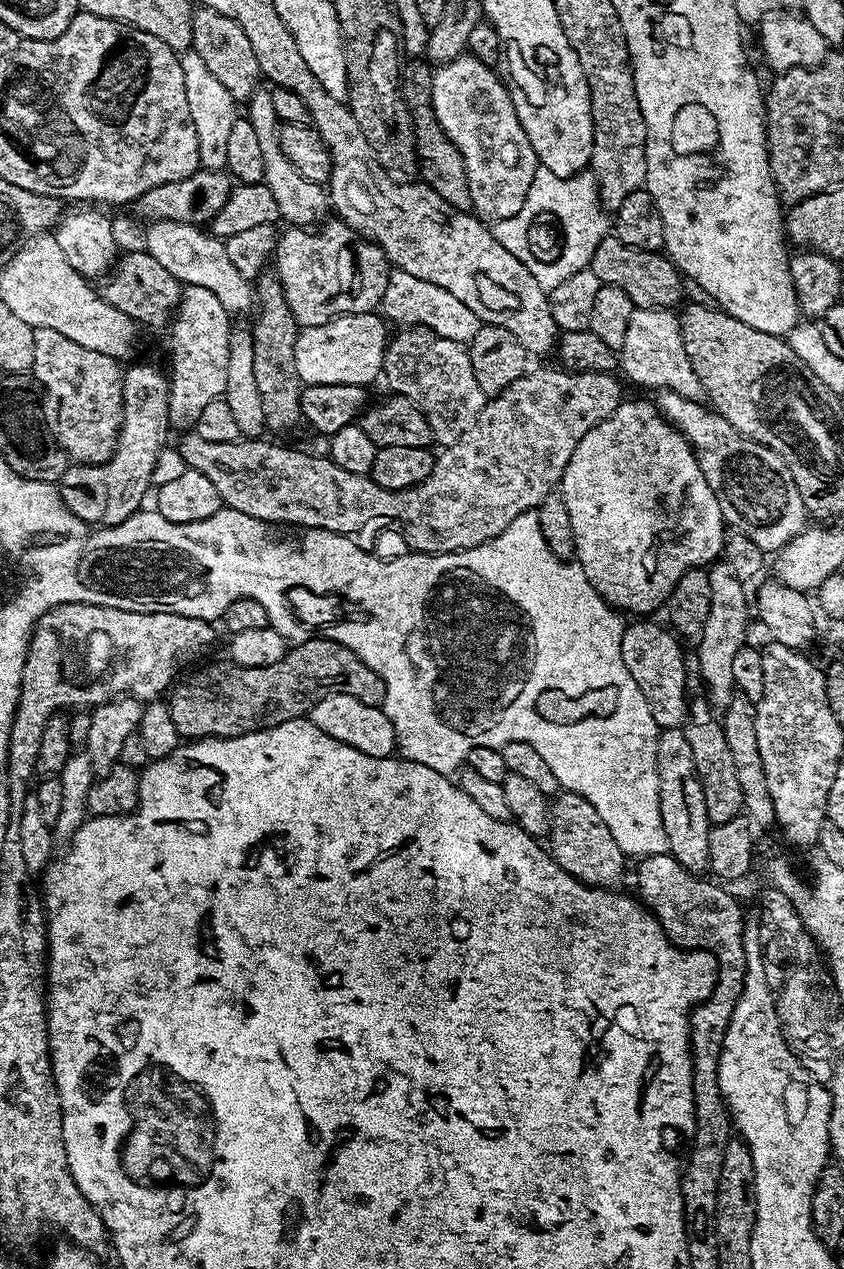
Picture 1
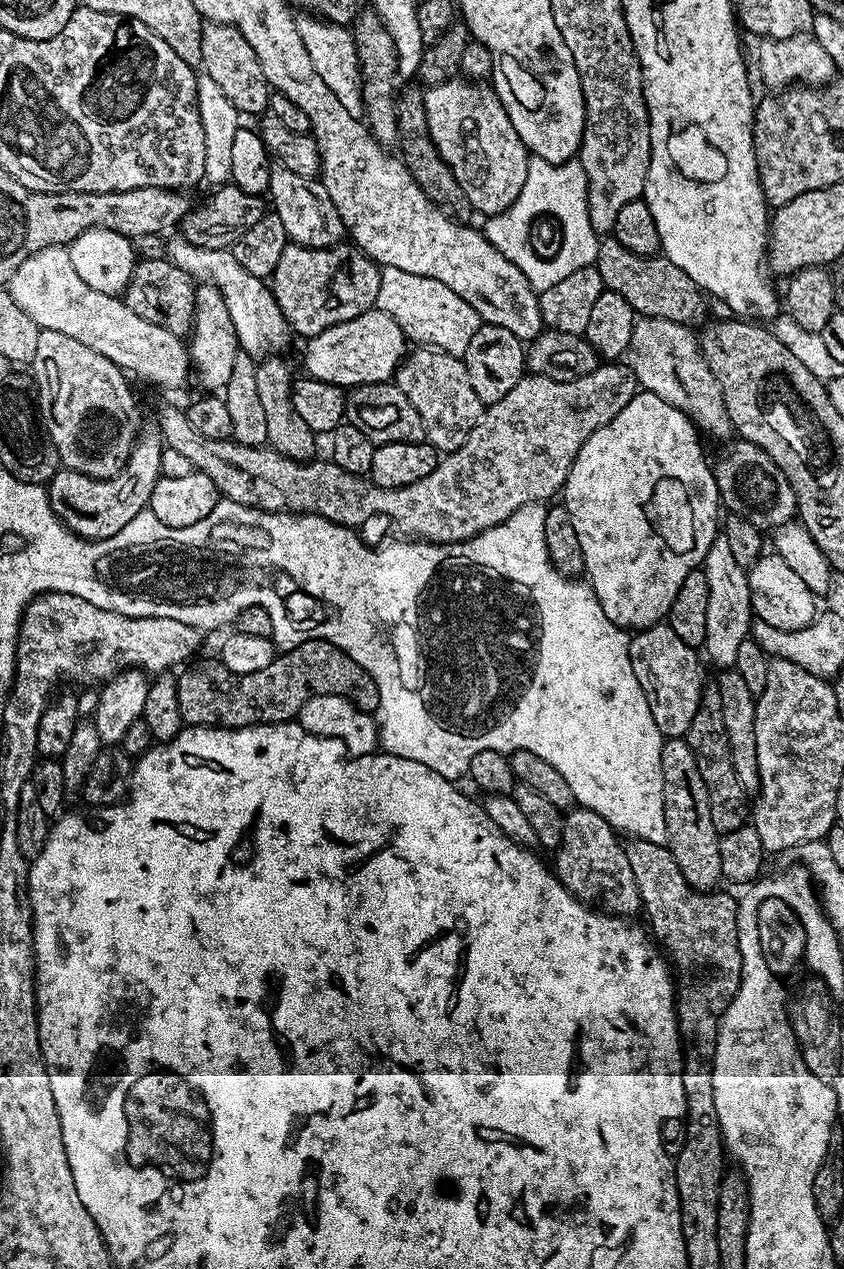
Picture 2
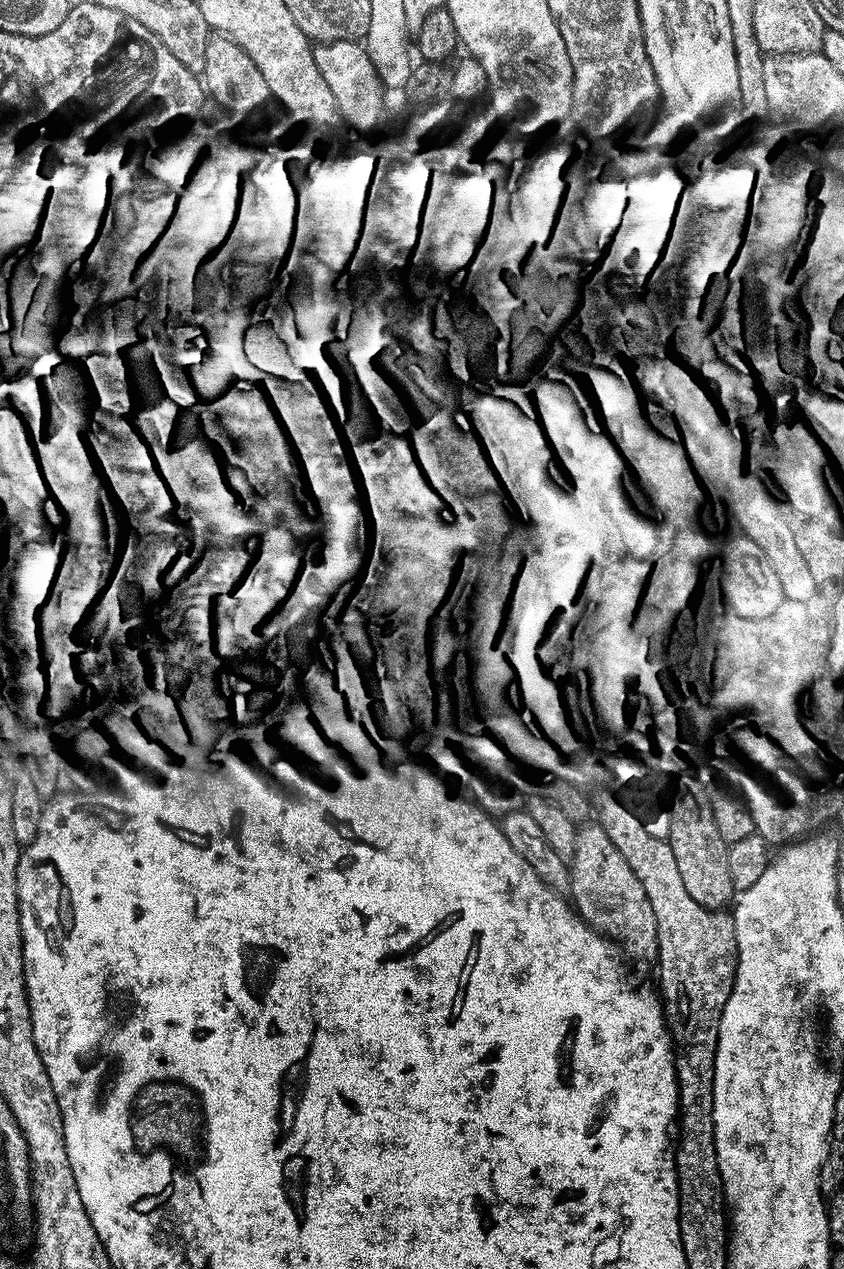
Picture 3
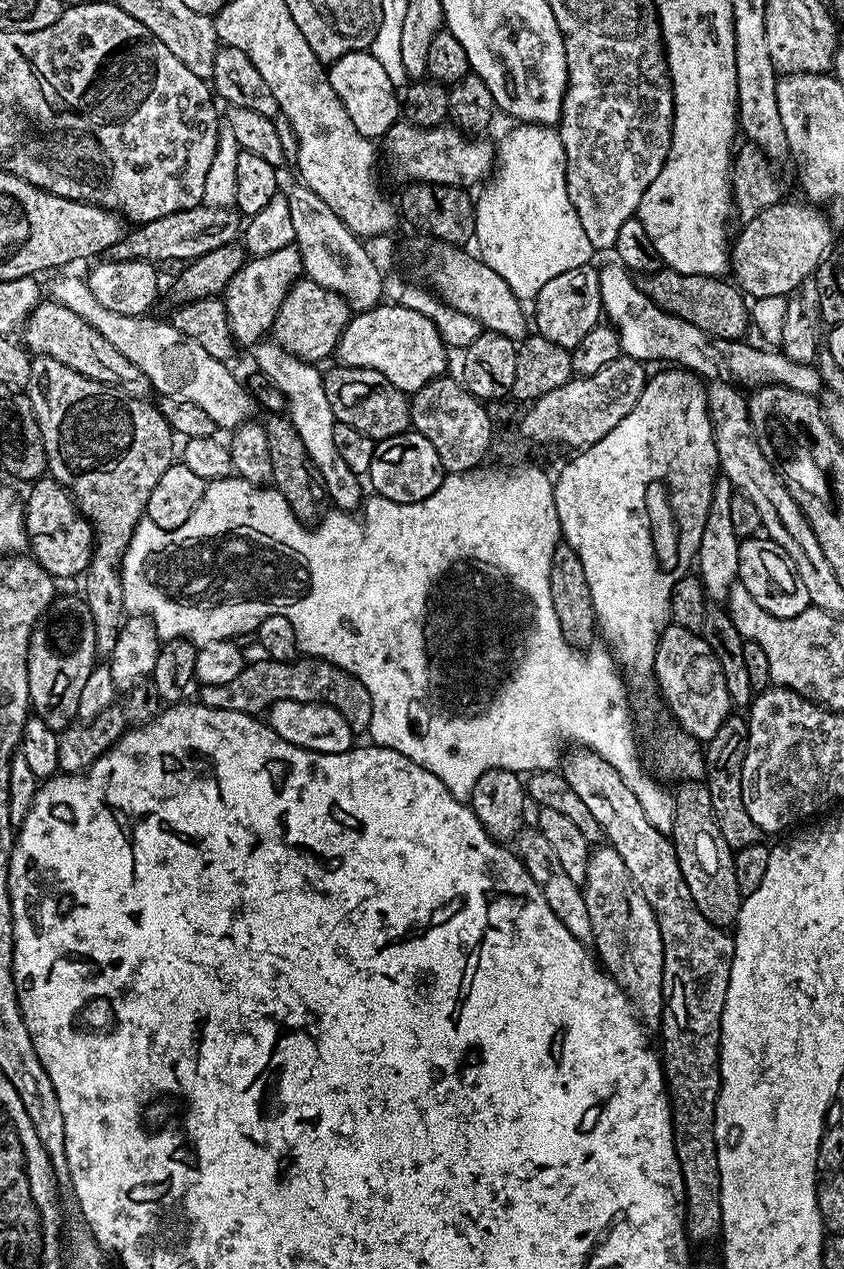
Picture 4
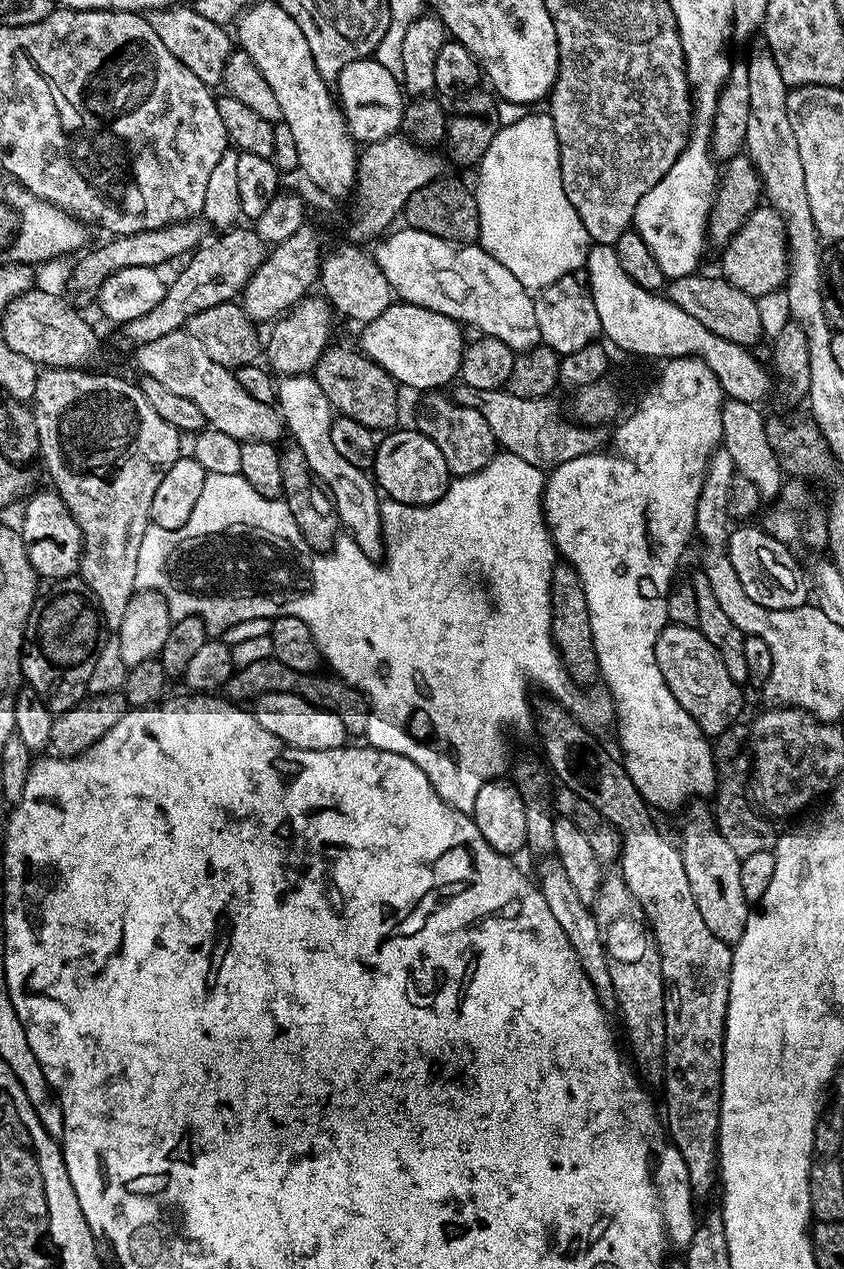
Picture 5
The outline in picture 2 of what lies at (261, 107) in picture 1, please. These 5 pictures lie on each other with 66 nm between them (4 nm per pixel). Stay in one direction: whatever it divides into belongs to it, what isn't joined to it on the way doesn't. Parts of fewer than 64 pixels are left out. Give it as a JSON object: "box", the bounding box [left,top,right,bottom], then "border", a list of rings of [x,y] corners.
{"box":[267,167,346,248],"border":[[[273,167],[267,195],[272,196],[274,214],[282,218],[289,241],[307,248],[331,248],[345,239],[346,229],[326,186],[319,179],[302,174],[290,174],[290,170]]]}

